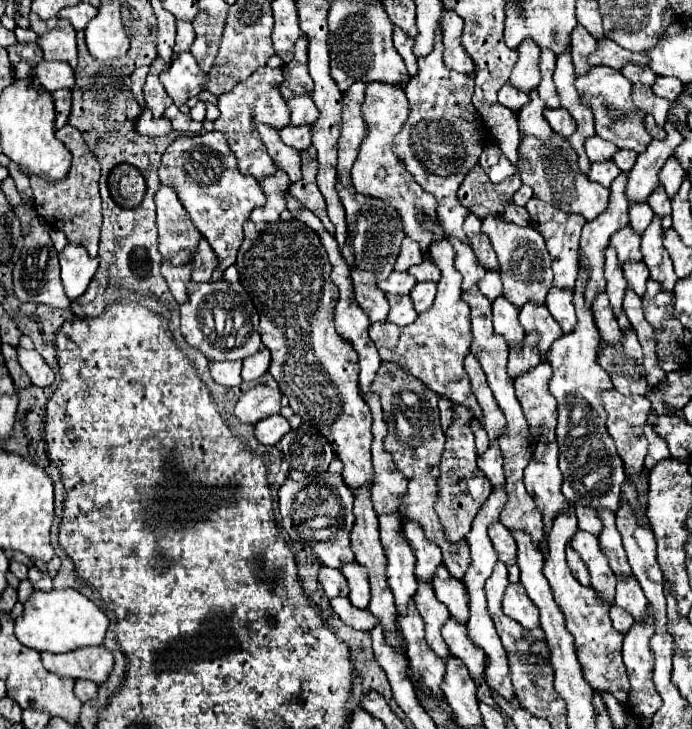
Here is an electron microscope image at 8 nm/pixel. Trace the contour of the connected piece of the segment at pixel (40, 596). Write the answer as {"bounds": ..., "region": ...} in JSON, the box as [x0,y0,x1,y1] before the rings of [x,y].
{"bounds":[16,590,110,652],"region":[[[36,590],[24,602],[22,616],[16,618],[16,638],[24,646],[36,648],[40,652],[42,650],[70,652],[76,648],[102,644],[108,624],[110,624],[108,616],[78,590],[50,590],[50,592]]]}

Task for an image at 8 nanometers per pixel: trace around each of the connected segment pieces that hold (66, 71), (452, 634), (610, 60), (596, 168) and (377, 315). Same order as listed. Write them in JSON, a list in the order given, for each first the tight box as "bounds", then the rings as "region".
[{"bounds":[34,60,74,92],"region":[[[42,60],[42,62],[38,62],[34,72],[36,72],[38,82],[48,92],[54,92],[54,90],[60,90],[60,88],[72,88],[74,86],[74,70],[70,68],[70,64]]]},{"bounds":[442,618,484,678],"region":[[[450,618],[442,626],[442,636],[450,648],[450,654],[460,658],[466,664],[472,678],[484,676],[484,650],[480,650],[472,644],[472,640],[466,632],[466,624]]]},{"bounds":[588,38,648,70],"region":[[[602,38],[598,42],[598,46],[596,46],[596,50],[588,56],[588,64],[592,64],[592,66],[596,66],[596,64],[610,66],[610,68],[616,68],[616,70],[620,70],[624,64],[630,64],[630,62],[640,64],[640,66],[646,68],[648,60],[646,60],[646,56],[642,52],[632,54],[632,52],[620,48],[618,44],[614,44],[608,38]]]},{"bounds":[588,160,620,188],"region":[[[606,160],[602,164],[592,164],[590,172],[588,172],[588,178],[594,180],[594,182],[600,182],[602,186],[610,188],[612,180],[620,174],[620,168],[616,168],[616,164],[612,160]]]},{"bounds":[336,176,404,322],"region":[[[340,176],[336,180],[336,190],[340,200],[346,208],[346,222],[348,222],[348,236],[342,246],[342,256],[350,266],[352,280],[354,280],[354,296],[356,302],[364,308],[372,322],[384,322],[388,318],[388,300],[386,294],[378,288],[378,282],[390,276],[394,270],[394,262],[400,252],[400,244],[404,238],[402,220],[396,208],[386,208],[382,200],[358,194],[352,186],[342,186]]]}]

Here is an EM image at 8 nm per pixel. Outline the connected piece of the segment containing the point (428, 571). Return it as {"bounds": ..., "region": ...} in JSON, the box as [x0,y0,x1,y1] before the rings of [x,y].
{"bounds":[404,520,442,582],"region":[[[412,520],[404,522],[404,534],[416,556],[416,576],[420,580],[432,582],[432,574],[442,564],[440,548],[424,536],[424,530],[420,528],[418,522],[412,522]]]}

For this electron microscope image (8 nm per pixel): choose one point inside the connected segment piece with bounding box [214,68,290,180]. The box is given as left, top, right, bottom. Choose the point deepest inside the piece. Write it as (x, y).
(257, 99)

